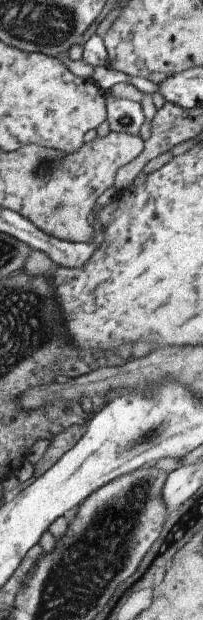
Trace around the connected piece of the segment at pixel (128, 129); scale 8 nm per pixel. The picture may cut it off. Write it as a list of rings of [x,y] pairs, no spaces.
[[[109,90],[104,92],[105,94],[102,94],[102,97],[105,100],[105,121],[109,125],[109,130],[138,135],[139,127],[145,120],[140,102],[111,97]]]

